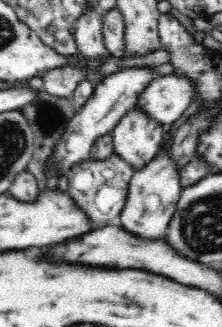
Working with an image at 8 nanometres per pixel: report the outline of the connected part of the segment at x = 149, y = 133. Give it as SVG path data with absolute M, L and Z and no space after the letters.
M139 109L133 110L127 116L121 118L119 124L112 131L113 153L130 164L134 172L143 171L149 162L153 161L163 148L165 139L163 136L162 125L155 121L151 121L145 113Z

